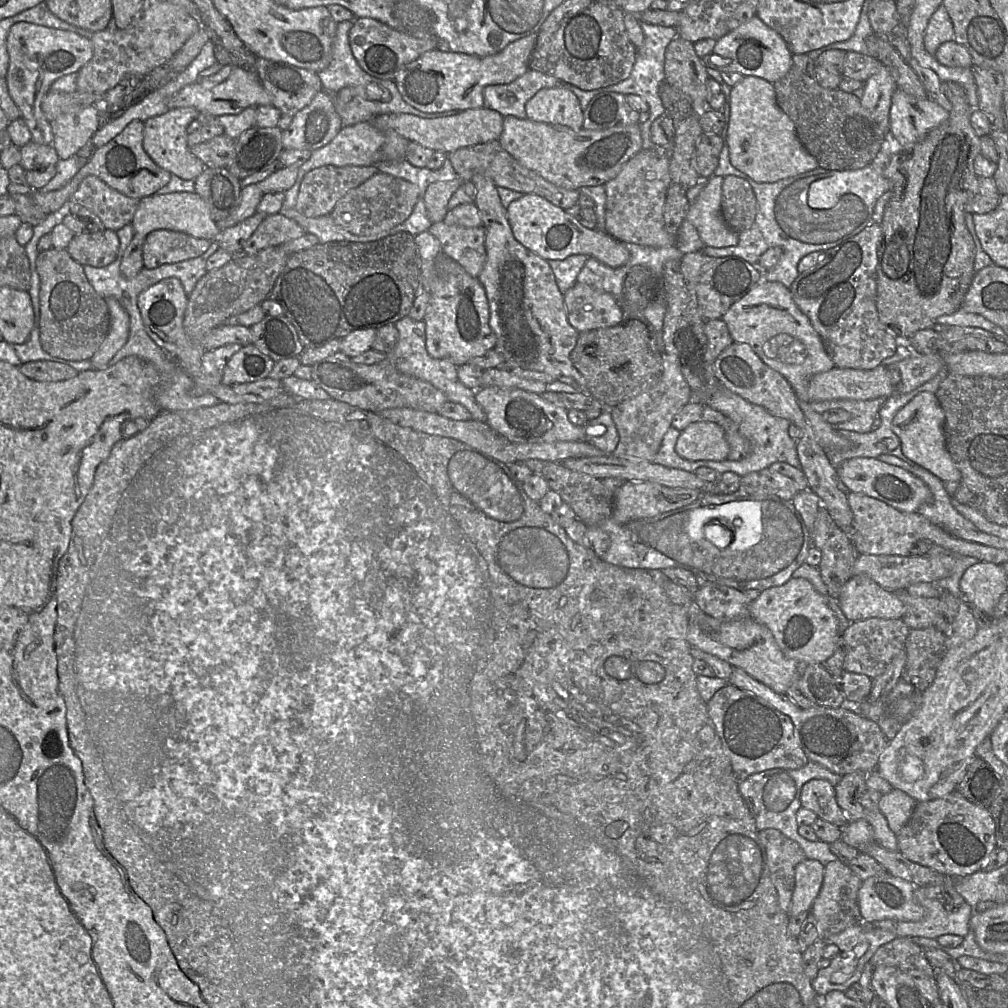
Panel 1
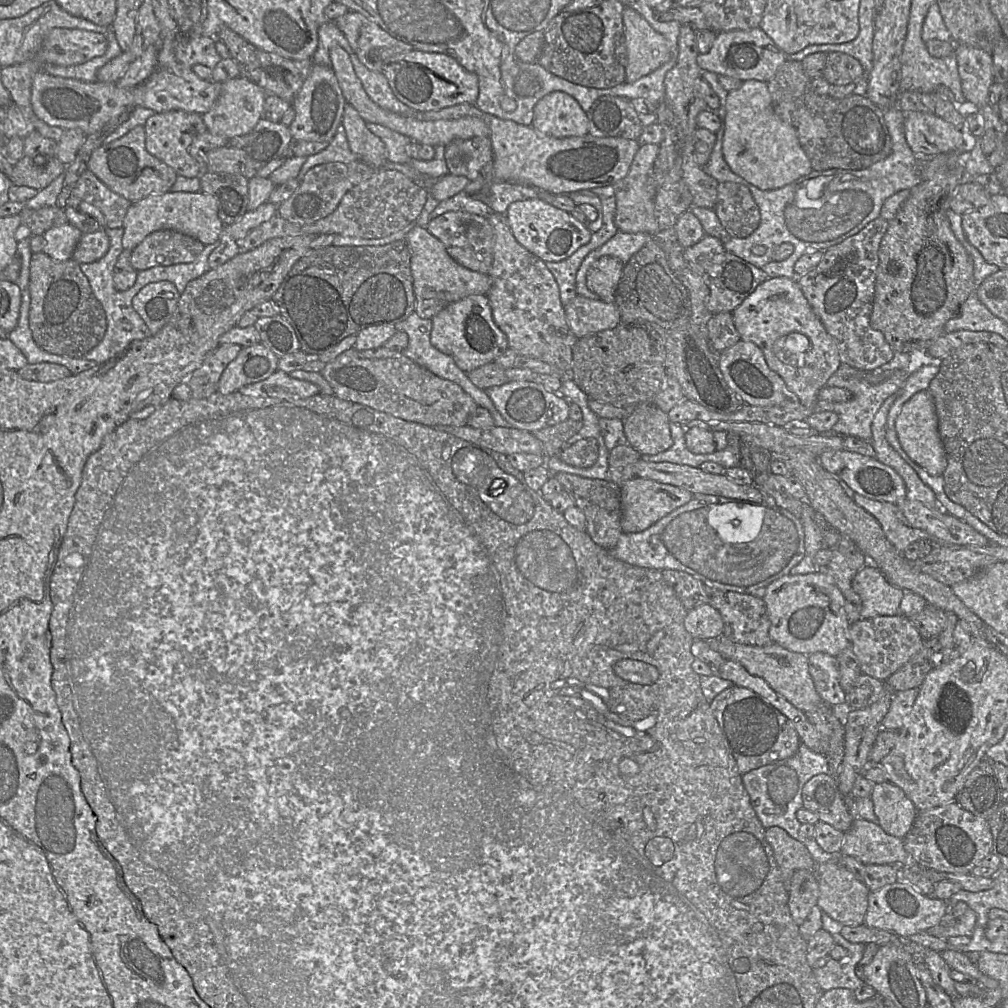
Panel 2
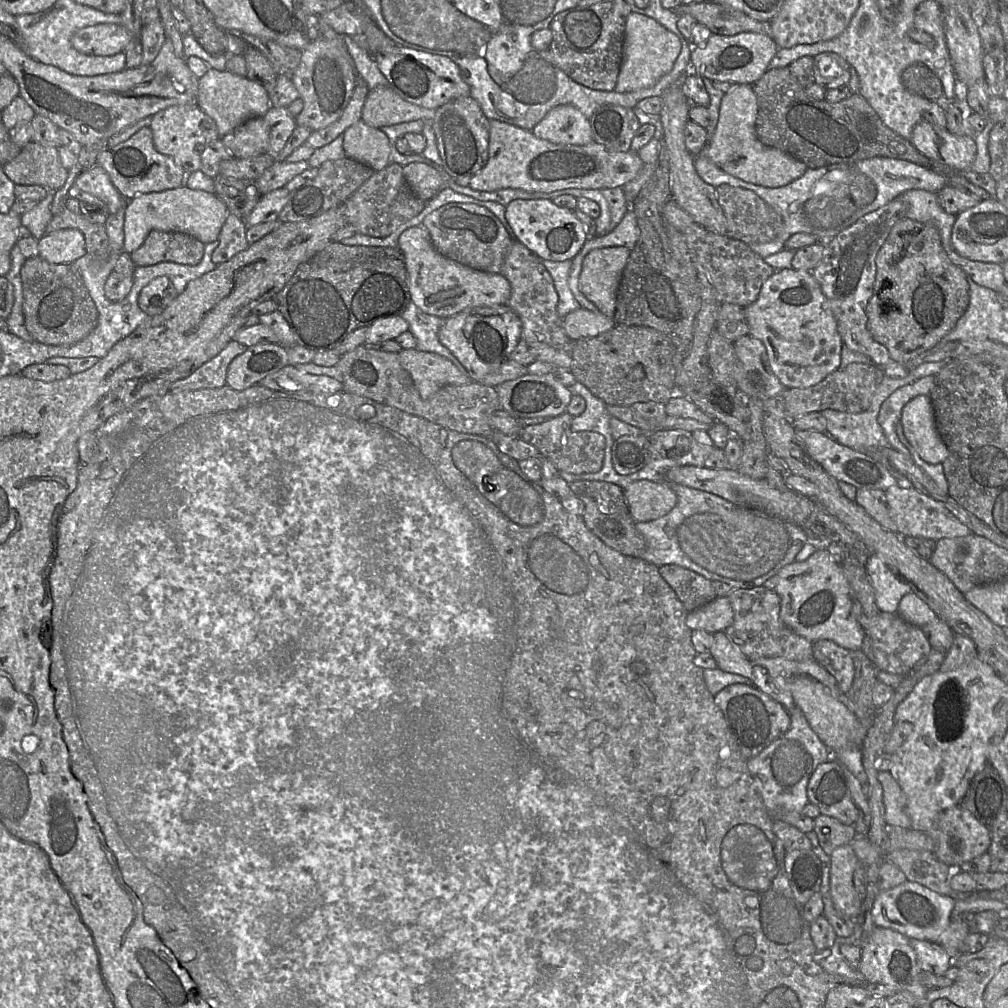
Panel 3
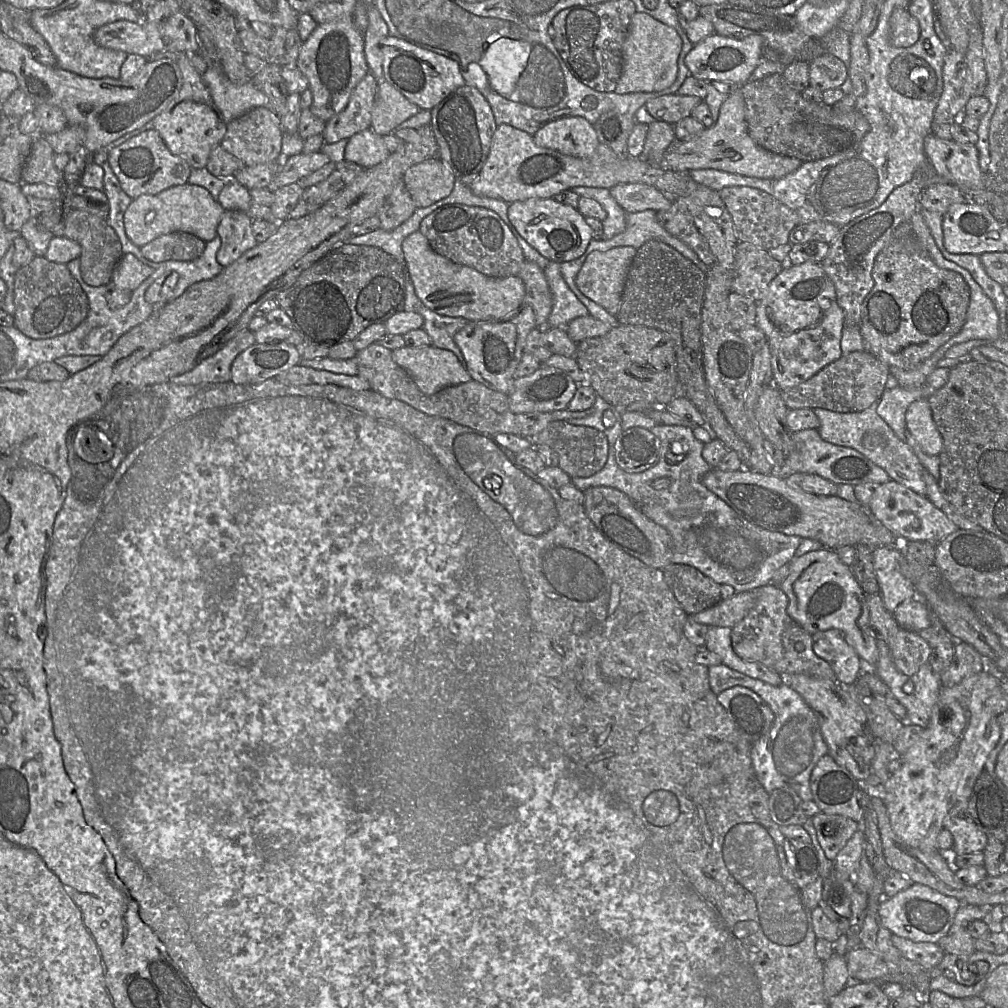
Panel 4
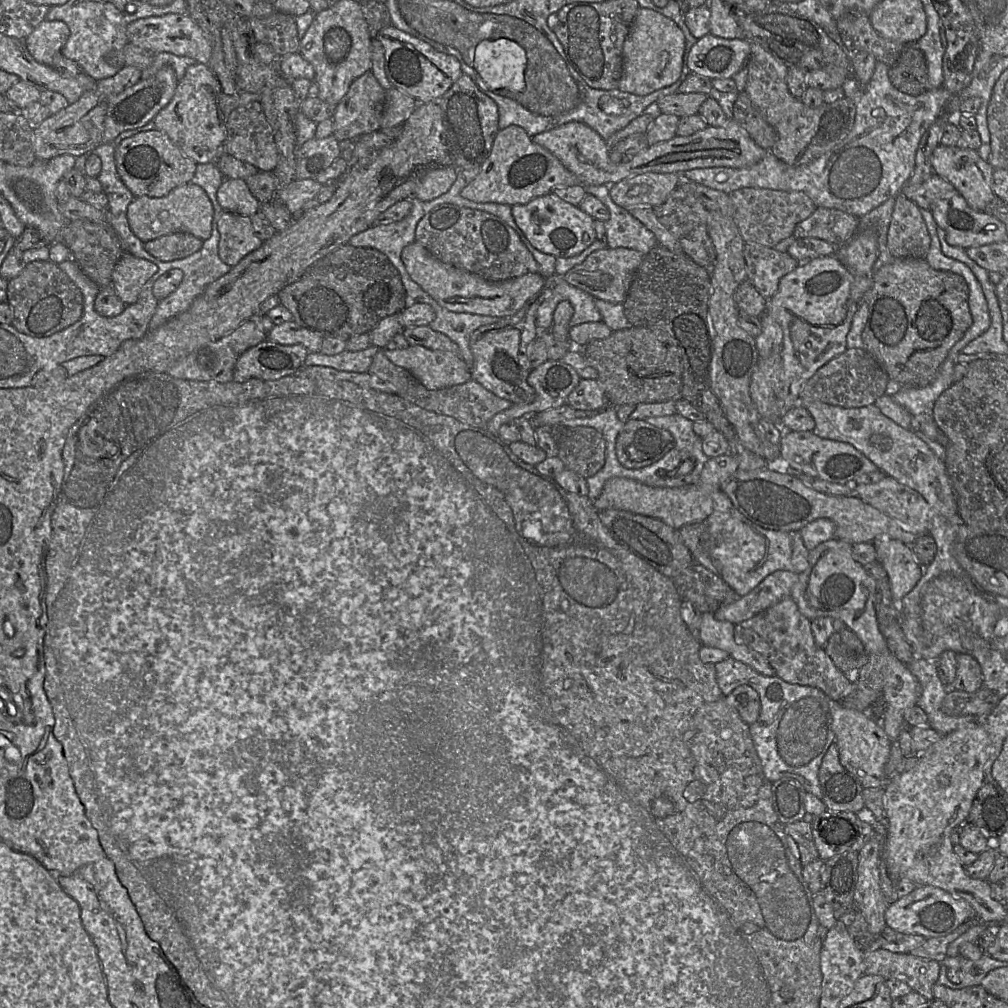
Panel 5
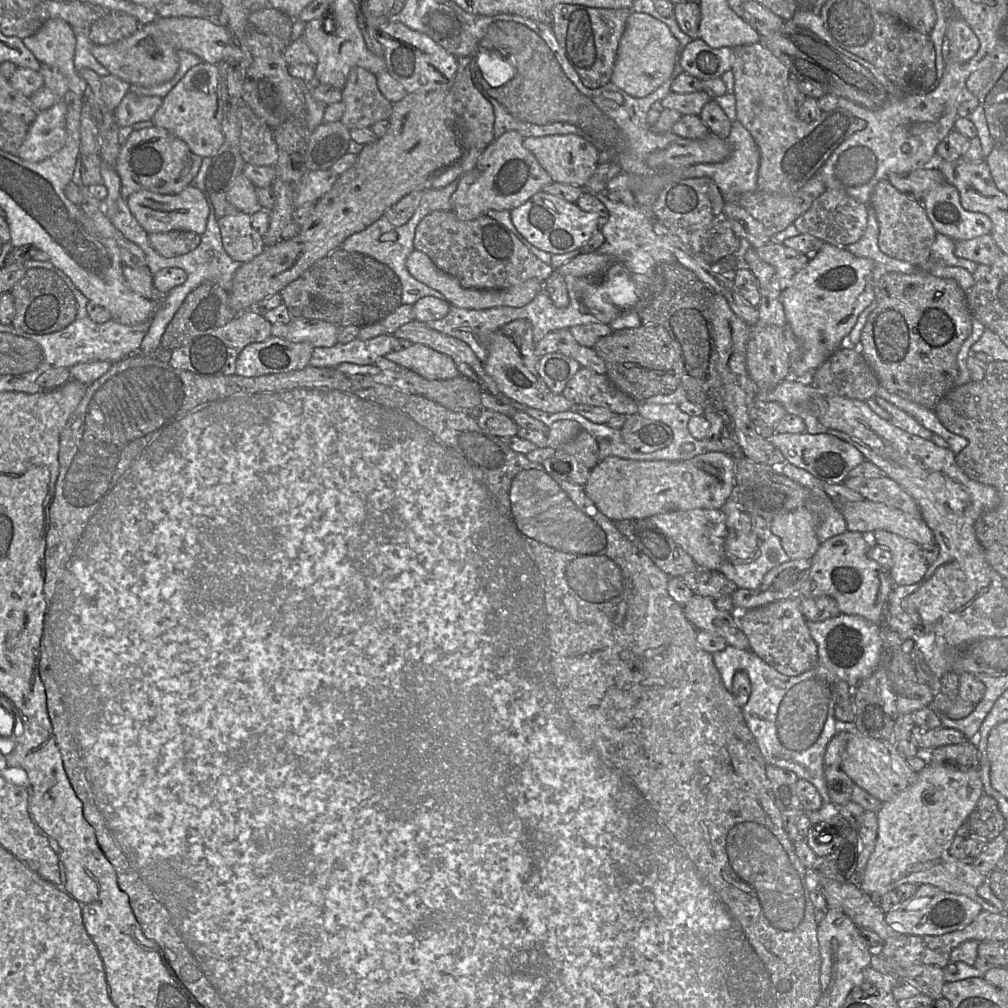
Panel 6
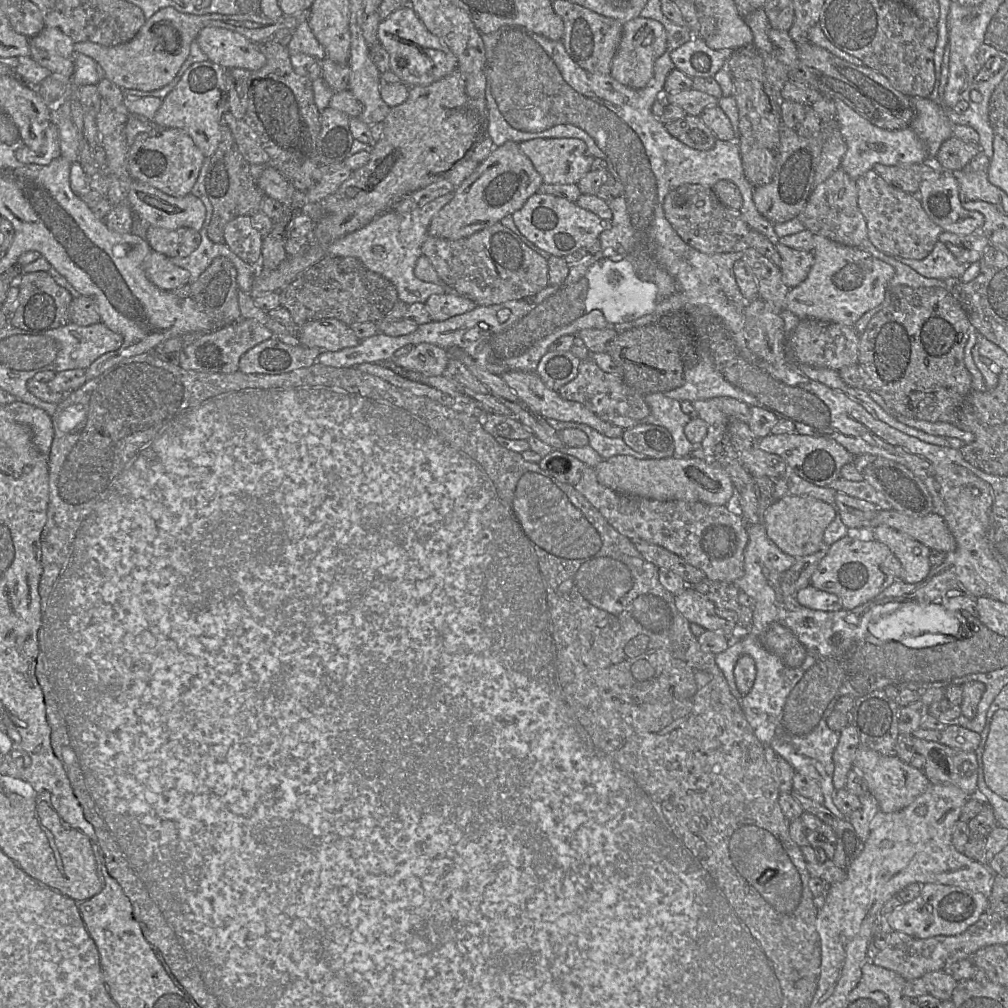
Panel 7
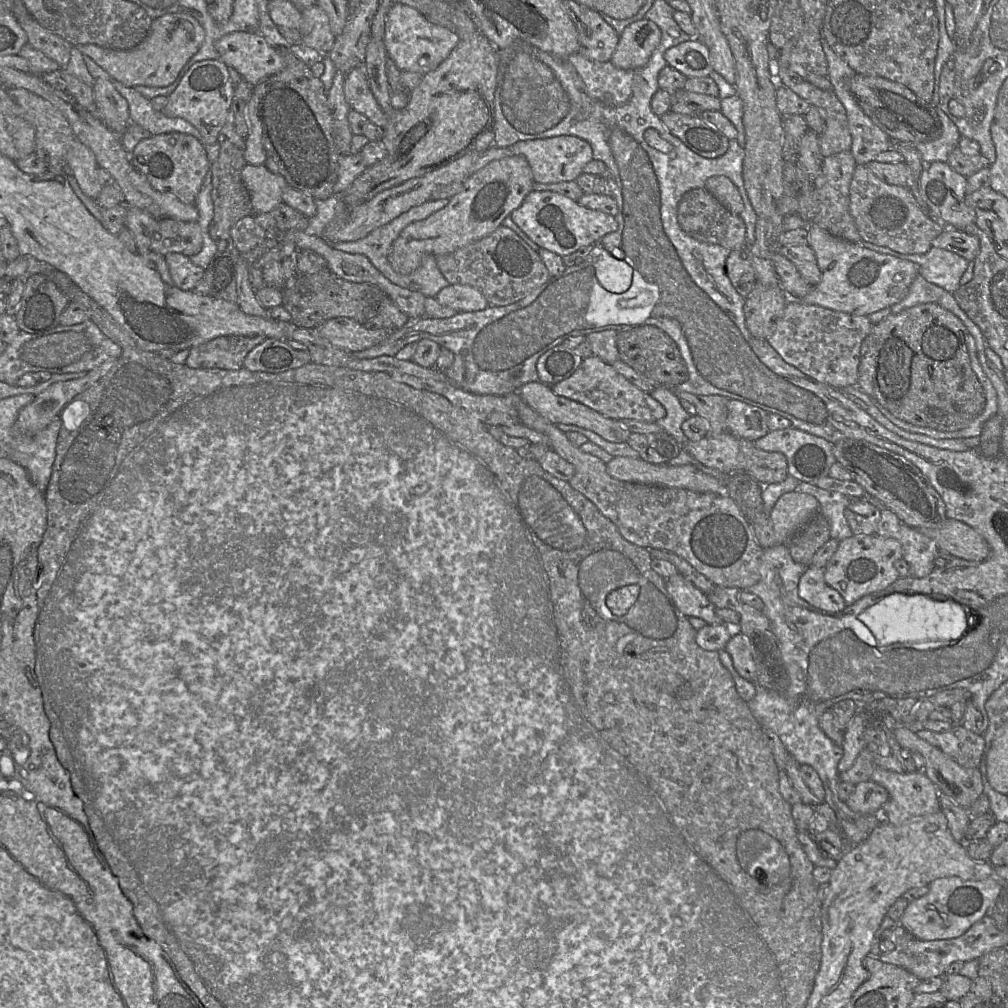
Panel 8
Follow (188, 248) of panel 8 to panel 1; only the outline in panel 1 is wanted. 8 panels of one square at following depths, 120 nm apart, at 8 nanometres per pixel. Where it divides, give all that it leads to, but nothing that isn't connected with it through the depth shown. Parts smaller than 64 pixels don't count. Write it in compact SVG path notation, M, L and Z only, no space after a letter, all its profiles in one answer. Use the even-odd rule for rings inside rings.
M154 230L146 236L143 245L144 267L154 269L199 257L208 250L211 241L184 232Z

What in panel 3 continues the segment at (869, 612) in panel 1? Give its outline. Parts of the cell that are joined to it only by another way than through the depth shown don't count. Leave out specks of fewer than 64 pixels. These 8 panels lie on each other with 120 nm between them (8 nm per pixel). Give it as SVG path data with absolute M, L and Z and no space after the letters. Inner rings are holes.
M871 554L865 569L880 612L897 613L901 599L912 592L911 587L897 578L877 554Z

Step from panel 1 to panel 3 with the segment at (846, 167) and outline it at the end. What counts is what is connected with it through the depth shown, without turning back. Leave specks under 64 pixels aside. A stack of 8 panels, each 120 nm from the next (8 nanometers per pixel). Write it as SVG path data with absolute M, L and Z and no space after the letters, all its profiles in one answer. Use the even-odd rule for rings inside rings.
M789 67L768 69L752 86L757 98L755 131L759 141L767 147L778 149L803 162L809 169L818 169L837 164L852 164L873 157L901 159L942 175L946 179L947 186L973 194L981 200L990 198L984 189L972 184L960 171L927 158L910 141L894 133L881 121L866 99L859 94L852 94L834 103L825 99L815 100L805 93L805 88L791 73Z

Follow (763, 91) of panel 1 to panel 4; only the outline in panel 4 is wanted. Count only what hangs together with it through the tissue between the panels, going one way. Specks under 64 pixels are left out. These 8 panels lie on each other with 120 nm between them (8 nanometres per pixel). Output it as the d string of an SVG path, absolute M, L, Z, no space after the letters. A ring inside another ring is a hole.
M739 88L722 103L718 120L712 126L687 140L674 141L663 155L662 167L687 173L694 169L711 168L761 179L780 179L796 171L802 163L794 157L770 152L753 141L748 132L745 102Z

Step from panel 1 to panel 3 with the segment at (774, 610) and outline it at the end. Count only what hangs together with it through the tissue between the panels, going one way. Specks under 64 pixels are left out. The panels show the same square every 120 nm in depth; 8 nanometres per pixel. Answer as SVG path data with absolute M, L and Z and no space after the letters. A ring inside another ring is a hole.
M817 549L805 561L784 566L777 575L778 583L774 591L781 599L780 619L784 624L811 642L828 639L849 651L861 649L866 636L858 621L861 604L844 575L843 567L833 561L826 549Z

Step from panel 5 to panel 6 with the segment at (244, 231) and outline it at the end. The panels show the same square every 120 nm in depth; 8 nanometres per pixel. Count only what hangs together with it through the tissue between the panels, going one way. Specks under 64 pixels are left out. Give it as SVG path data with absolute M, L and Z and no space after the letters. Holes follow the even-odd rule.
M238 212L218 220L222 244L226 253L244 264L253 260L265 248L264 239L251 225L251 215Z

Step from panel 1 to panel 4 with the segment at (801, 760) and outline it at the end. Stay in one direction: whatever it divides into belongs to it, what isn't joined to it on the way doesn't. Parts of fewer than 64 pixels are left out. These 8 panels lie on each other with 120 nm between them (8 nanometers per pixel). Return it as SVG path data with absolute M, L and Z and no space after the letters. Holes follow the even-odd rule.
M733 686L726 689L717 695L717 700L751 745L764 736L774 722L770 707L746 687Z

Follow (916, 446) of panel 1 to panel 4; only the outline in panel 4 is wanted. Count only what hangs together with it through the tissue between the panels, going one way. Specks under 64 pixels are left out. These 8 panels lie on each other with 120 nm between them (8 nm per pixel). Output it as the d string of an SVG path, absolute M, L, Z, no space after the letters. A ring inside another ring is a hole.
M918 399L910 404L905 414L906 428L918 441L924 453L939 455L943 439L933 418L928 399Z

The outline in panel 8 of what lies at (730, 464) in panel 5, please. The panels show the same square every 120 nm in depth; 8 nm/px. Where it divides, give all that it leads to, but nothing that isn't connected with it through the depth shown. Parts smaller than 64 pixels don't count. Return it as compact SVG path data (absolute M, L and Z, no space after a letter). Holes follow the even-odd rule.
M615 456L606 463L613 478L644 485L688 489L699 493L724 494L724 484L692 465L651 464L641 458Z

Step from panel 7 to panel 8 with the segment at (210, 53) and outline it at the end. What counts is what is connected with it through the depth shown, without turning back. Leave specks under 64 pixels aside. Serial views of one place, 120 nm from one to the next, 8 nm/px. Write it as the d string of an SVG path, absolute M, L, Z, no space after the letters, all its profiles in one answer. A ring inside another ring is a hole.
M237 31L225 34L215 43L219 59L227 66L236 70L242 79L253 87L263 79L280 72L285 67L284 59L258 32Z

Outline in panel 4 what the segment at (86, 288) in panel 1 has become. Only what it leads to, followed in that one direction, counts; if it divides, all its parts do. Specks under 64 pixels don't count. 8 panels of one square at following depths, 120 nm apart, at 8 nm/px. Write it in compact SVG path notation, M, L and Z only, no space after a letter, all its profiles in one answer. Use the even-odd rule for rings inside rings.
M35 256L19 268L14 280L14 326L33 339L53 338L78 327L87 317L89 300L66 264Z

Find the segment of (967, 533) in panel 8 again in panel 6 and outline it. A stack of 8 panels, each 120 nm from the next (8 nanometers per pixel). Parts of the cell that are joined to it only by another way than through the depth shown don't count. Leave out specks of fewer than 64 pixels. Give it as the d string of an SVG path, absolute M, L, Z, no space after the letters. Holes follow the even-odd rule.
M863 499L838 507L846 520L847 531L866 533L885 530L919 546L935 542L932 530L922 518L914 518L883 503Z

